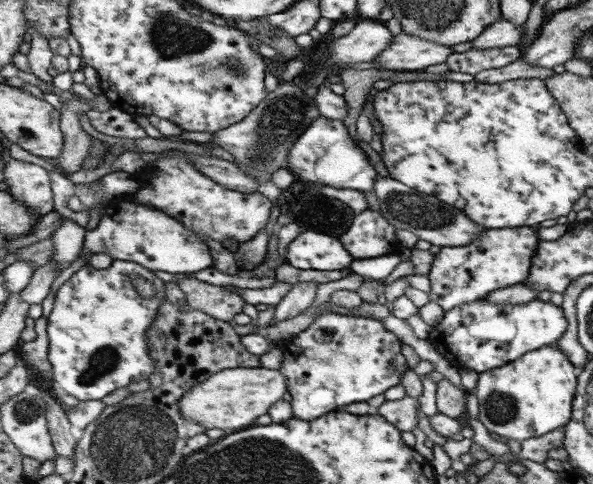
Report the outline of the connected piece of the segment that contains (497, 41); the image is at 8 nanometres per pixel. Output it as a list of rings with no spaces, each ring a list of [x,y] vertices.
[[[498,17],[494,22],[487,24],[484,30],[471,42],[474,50],[486,50],[486,48],[502,48],[504,46],[515,46],[521,33],[524,31],[523,24],[515,25],[504,17]]]

